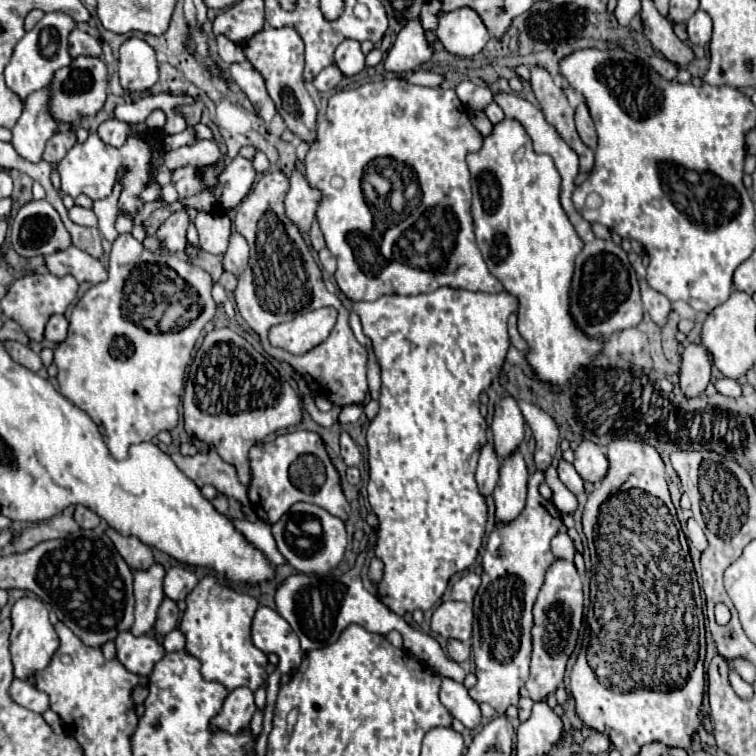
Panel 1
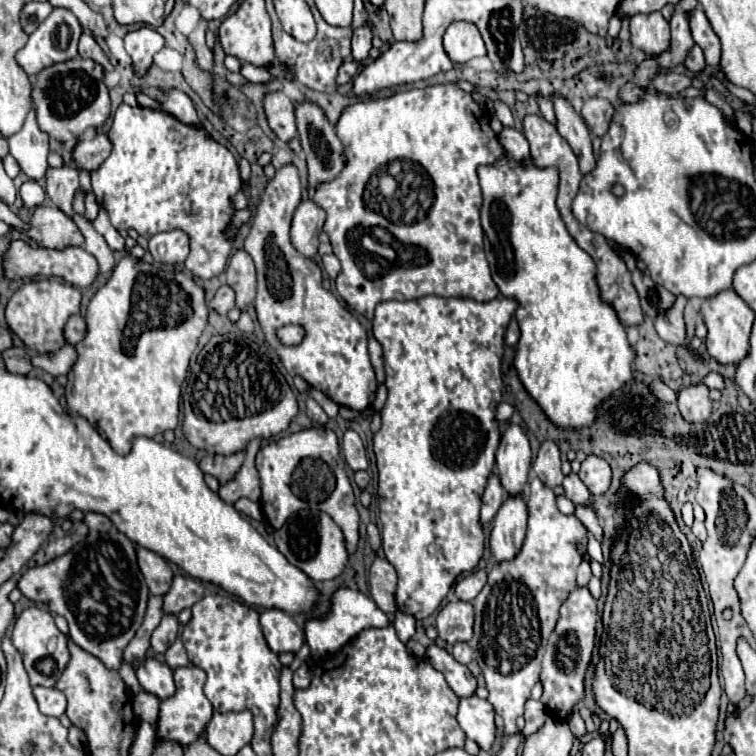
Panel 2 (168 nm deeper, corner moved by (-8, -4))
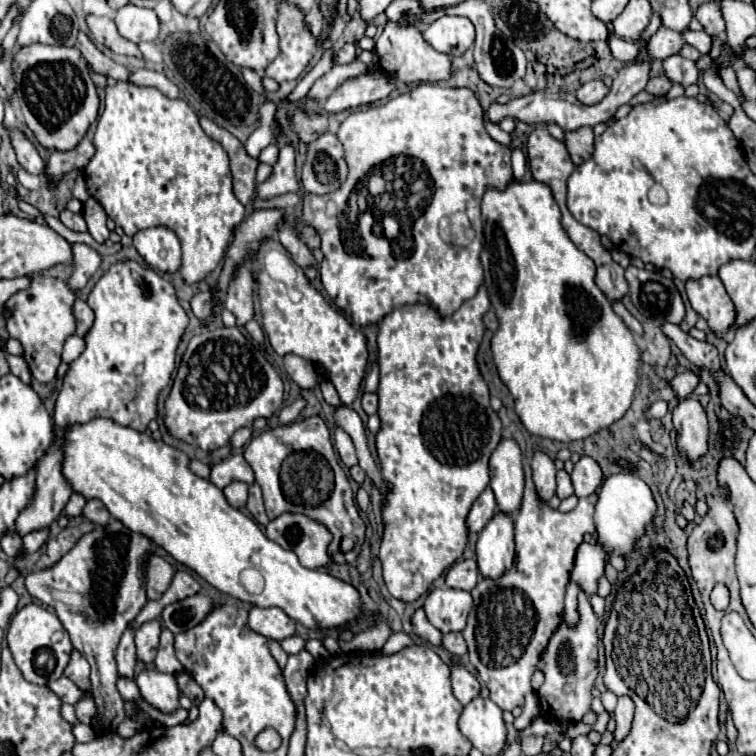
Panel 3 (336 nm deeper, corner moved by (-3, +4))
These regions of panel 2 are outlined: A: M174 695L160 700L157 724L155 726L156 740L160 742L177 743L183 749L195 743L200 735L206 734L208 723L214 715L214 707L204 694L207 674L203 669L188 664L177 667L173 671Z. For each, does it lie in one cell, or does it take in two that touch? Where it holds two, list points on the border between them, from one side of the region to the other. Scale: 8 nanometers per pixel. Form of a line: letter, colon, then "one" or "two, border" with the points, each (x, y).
A: one

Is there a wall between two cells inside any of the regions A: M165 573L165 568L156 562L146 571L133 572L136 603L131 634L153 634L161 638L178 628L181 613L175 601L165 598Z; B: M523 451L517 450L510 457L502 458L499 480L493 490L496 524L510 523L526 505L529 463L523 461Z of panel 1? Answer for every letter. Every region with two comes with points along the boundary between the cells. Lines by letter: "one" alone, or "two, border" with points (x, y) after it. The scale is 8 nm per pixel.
A: two, border (164, 597), (156, 610), (153, 633)
B: one

